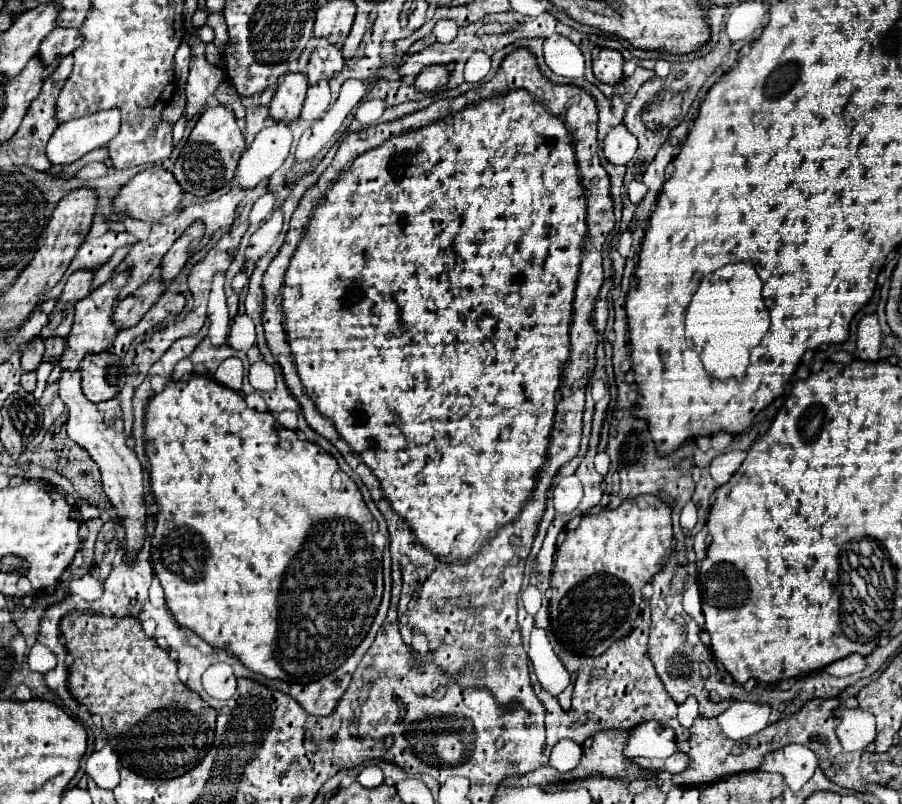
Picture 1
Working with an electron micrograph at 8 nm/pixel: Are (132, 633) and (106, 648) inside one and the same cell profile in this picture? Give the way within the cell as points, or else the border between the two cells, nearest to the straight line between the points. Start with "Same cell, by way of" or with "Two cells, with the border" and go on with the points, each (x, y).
Same cell, by way of (121, 642)

